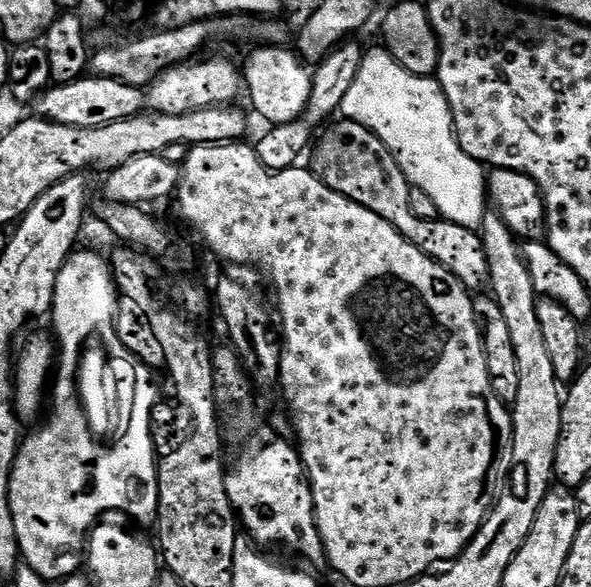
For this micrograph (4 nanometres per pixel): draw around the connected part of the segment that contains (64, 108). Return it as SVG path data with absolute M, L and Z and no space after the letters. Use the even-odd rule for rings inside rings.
M85 75L79 81L65 85L53 84L44 90L34 102L34 113L46 121L62 123L68 127L102 127L118 123L127 117L139 117L146 109L146 93L133 85L118 79L106 79L95 75Z

